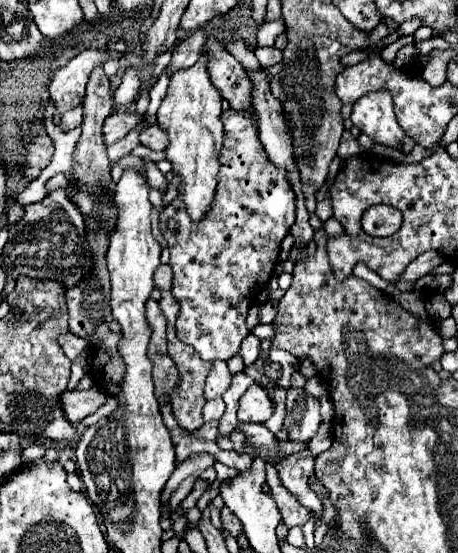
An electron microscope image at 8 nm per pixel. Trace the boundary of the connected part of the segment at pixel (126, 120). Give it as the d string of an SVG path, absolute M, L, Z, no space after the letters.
M117 110L113 112L105 124L103 124L103 134L105 134L105 144L113 144L119 138L125 138L139 122L143 120L143 114L139 112L127 112L127 110Z

